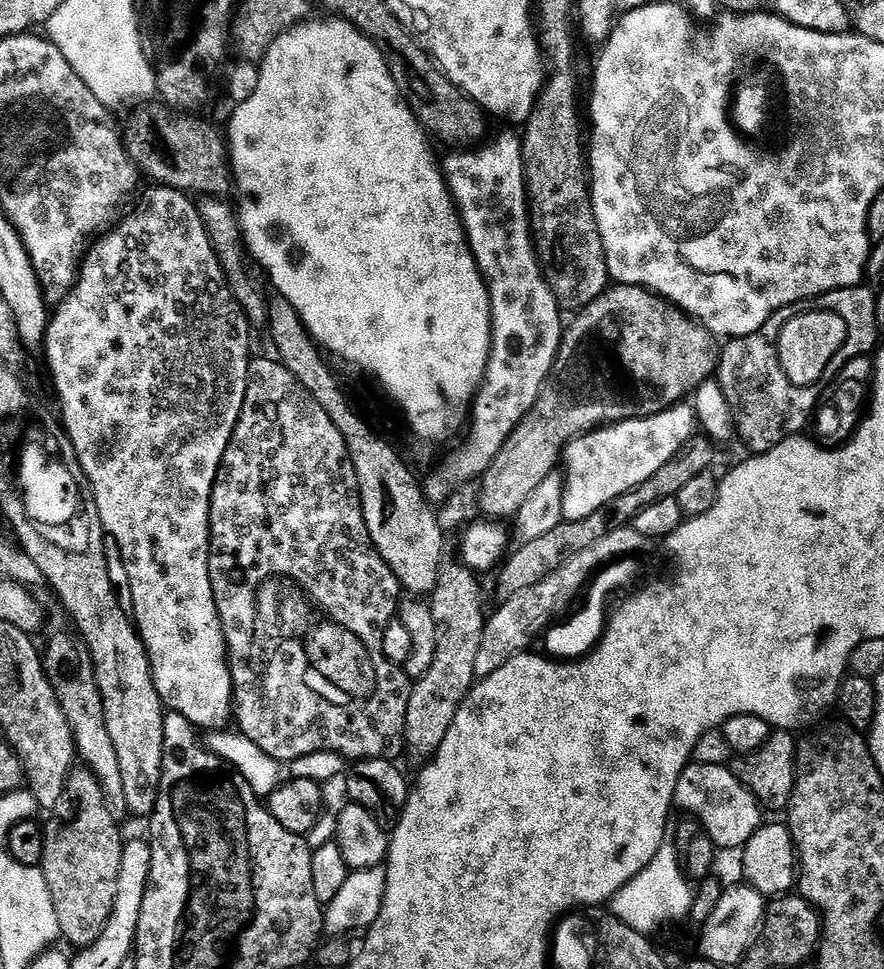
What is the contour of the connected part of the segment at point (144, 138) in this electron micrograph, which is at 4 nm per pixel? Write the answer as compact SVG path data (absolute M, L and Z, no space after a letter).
M140 102L135 106L129 107L132 108L128 112L128 117L124 120L124 128L122 124L122 139L124 141L124 149L128 152L129 161L133 165L136 164L141 168L142 171L145 172L146 175L149 176L149 181L155 182L157 185L166 187L166 188L176 188L178 191L183 192L185 194L203 194L205 196L215 196L215 197L223 197L226 193L224 192L232 192L234 188L234 177L230 171L230 153L226 147L225 137L222 135L221 129L220 132L215 128L212 124L207 124L204 120L199 120L199 115L189 114L184 110L177 110L174 108L169 108L167 104L163 102Z

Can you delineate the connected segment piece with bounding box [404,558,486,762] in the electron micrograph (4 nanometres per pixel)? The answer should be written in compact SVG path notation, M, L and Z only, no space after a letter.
M456 558L445 559L437 572L437 582L430 593L436 649L430 670L413 683L404 727L407 755L412 755L419 762L427 762L436 755L438 746L442 746L442 738L446 738L446 730L450 730L462 702L468 697L472 685L477 683L474 658L478 658L478 646L482 646L486 623L486 611L480 601L480 580L476 572Z

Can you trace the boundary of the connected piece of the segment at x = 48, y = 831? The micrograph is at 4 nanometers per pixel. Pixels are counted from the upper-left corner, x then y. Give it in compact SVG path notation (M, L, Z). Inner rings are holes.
M87 766L73 767L64 786L63 803L68 804L64 820L52 820L43 825L44 856L39 867L44 869L46 886L50 886L50 898L54 902L54 914L58 914L61 937L73 944L73 949L88 947L102 934L106 922L112 916L114 898L118 894L118 870L122 870L122 850L126 836L116 825L117 813L108 807L108 799L103 792L98 777Z

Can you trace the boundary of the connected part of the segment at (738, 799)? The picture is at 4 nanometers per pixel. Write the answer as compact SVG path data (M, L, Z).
M695 762L678 778L674 789L677 809L689 812L691 819L708 833L717 849L743 849L744 843L753 836L762 823L762 809L756 799L740 784L731 767L725 765L702 765Z

